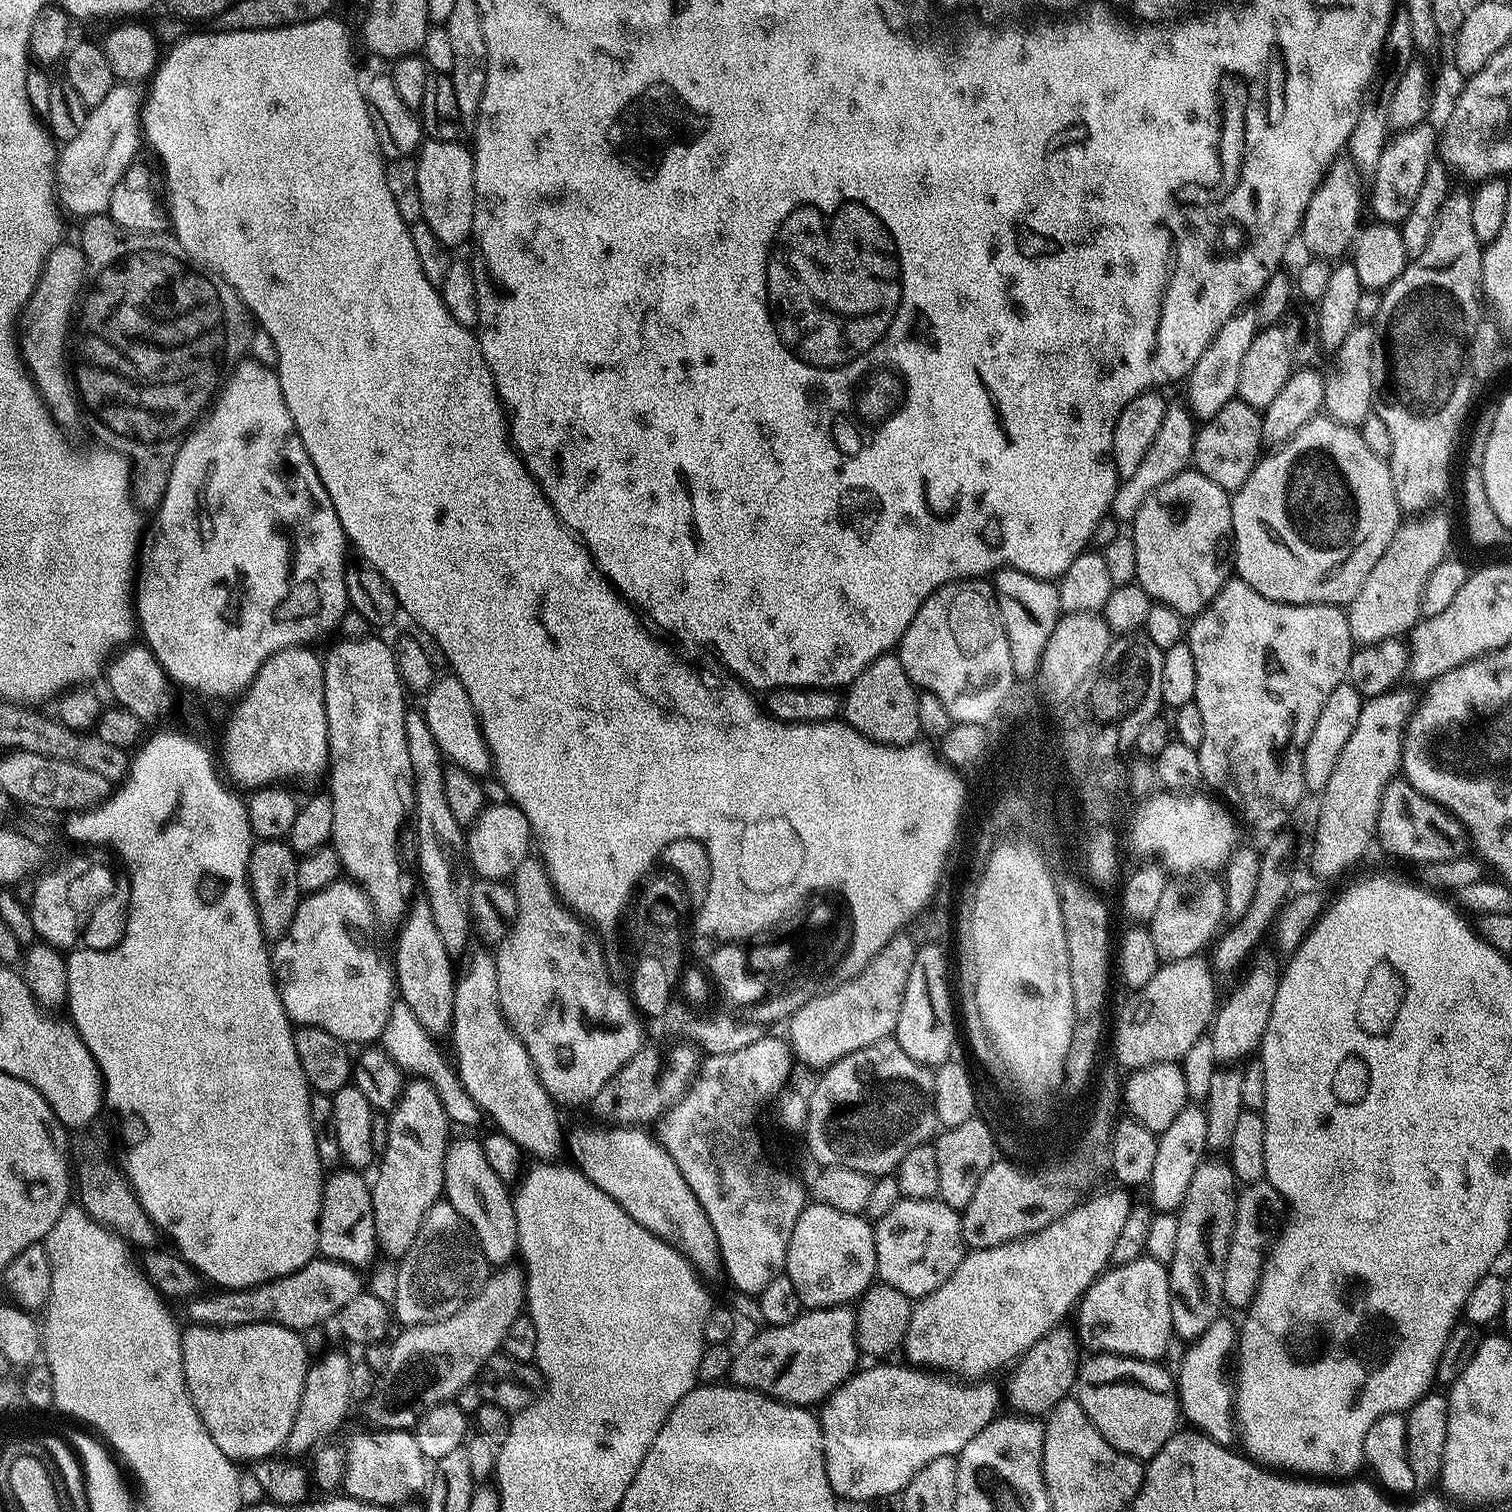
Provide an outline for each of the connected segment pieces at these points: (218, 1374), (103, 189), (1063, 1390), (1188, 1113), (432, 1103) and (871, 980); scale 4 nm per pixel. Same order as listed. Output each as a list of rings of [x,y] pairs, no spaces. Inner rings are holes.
[[[192,1324],[183,1329],[182,1370],[188,1393],[198,1418],[226,1458],[255,1462],[275,1457],[287,1445],[310,1363],[304,1339],[277,1324],[233,1328]]]
[[[132,82],[113,83],[110,94],[98,102],[98,106],[88,109],[82,130],[70,138],[59,149],[56,161],[56,198],[65,213],[79,218],[87,218],[107,213],[110,194],[114,185],[126,174],[126,170],[137,159],[136,151],[142,148],[140,109],[142,92]]]
[[[1064,1327],[1053,1328],[1015,1361],[1011,1369],[1012,1393],[1006,1396],[1007,1407],[1009,1404],[1013,1413],[1047,1414],[1059,1400],[1065,1399],[1075,1389],[1076,1373],[1080,1371],[1082,1363],[1081,1349],[1075,1331],[1071,1327]]]
[[[1190,1102],[1166,1126],[1166,1130],[1158,1136],[1158,1154],[1154,1158],[1154,1174],[1150,1174],[1146,1192],[1152,1195],[1150,1204],[1156,1212],[1175,1213],[1186,1198],[1186,1190],[1190,1186],[1190,1178],[1194,1178],[1194,1170],[1205,1160],[1209,1151],[1206,1142],[1206,1116],[1199,1103]]]
[[[412,1078],[400,1091],[400,1099],[388,1116],[388,1137],[386,1146],[375,1169],[376,1181],[371,1181],[372,1205],[374,1206],[374,1230],[376,1242],[381,1253],[389,1252],[393,1258],[399,1258],[414,1246],[414,1238],[418,1238],[418,1226],[430,1206],[441,1199],[444,1191],[444,1159],[450,1143],[450,1121],[442,1104],[442,1098],[431,1082],[421,1078]]]
[[[897,934],[882,946],[882,950],[862,971],[856,975],[848,977],[846,982],[842,982],[836,988],[831,988],[829,992],[818,994],[810,998],[800,1006],[797,1012],[787,1017],[788,1036],[787,1043],[790,1045],[790,1052],[797,1061],[800,1060],[808,1068],[823,1070],[834,1062],[846,1058],[846,1054],[854,1054],[854,1050],[862,1050],[879,1040],[889,1039],[895,1033],[898,1014],[902,1010],[902,998],[906,990],[906,978],[910,974],[910,966],[916,957],[917,941],[912,941],[905,934]]]

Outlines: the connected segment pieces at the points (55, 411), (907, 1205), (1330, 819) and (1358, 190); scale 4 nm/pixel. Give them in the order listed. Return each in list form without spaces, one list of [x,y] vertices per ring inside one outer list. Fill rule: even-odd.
[[[62,242],[46,258],[36,288],[18,321],[18,347],[32,383],[53,420],[61,426],[76,420],[78,400],[70,372],[64,369],[64,343],[70,340],[70,321],[86,284],[87,262],[79,243]],[[69,319],[69,320],[68,320]]]
[[[901,1198],[887,1214],[875,1221],[874,1254],[879,1283],[894,1286],[910,1298],[929,1296],[958,1266],[966,1255],[962,1238],[960,1212],[946,1206],[939,1198],[931,1200],[905,1200]]]
[[[1400,691],[1384,692],[1380,696],[1365,699],[1362,714],[1358,714],[1358,726],[1354,726],[1354,734],[1350,734],[1342,754],[1338,754],[1338,763],[1334,766],[1334,774],[1330,774],[1330,782],[1326,782],[1323,792],[1319,793],[1320,813],[1316,816],[1316,837],[1312,840],[1312,868],[1320,876],[1342,875],[1351,864],[1363,858],[1364,851],[1376,840],[1378,806],[1386,786],[1397,779],[1401,771],[1404,729],[1408,727],[1408,720],[1418,703],[1417,693]]]
[[[1341,158],[1338,160],[1335,160],[1330,167],[1328,167],[1328,173],[1324,175],[1324,180],[1322,183],[1317,186],[1317,188],[1314,190],[1314,198],[1310,198],[1310,206],[1306,206],[1306,214],[1304,215],[1304,221],[1300,223],[1300,231],[1298,233],[1299,239],[1302,241],[1304,239],[1304,244],[1306,247],[1309,248],[1311,255],[1316,258],[1323,258],[1329,262],[1335,261],[1337,258],[1335,256],[1340,256],[1349,251],[1355,245],[1356,243],[1356,235],[1360,233],[1361,227],[1362,227],[1362,219],[1360,220],[1360,215],[1363,214],[1363,212],[1366,212],[1366,184],[1364,181],[1364,184],[1362,181],[1362,173],[1356,168],[1355,164],[1352,163],[1352,161],[1348,158]]]

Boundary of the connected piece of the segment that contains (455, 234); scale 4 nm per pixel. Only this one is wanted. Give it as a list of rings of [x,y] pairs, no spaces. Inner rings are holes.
[[[428,138],[421,143],[415,157],[423,223],[428,224],[450,250],[455,249],[455,244],[467,241],[474,226],[474,162],[469,145],[460,143],[459,139],[440,141]]]

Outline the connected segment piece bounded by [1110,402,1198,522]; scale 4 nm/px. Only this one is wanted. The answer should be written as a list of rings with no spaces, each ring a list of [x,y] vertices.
[[[1169,403],[1166,418],[1162,418],[1162,427],[1158,429],[1154,442],[1150,442],[1150,450],[1146,450],[1146,455],[1142,458],[1138,470],[1134,470],[1130,478],[1117,483],[1110,509],[1111,515],[1121,522],[1130,522],[1138,514],[1142,502],[1146,502],[1146,498],[1150,498],[1150,494],[1154,494],[1158,486],[1170,482],[1170,478],[1174,478],[1191,465],[1197,427],[1198,421],[1192,415],[1192,410],[1187,403]]]

